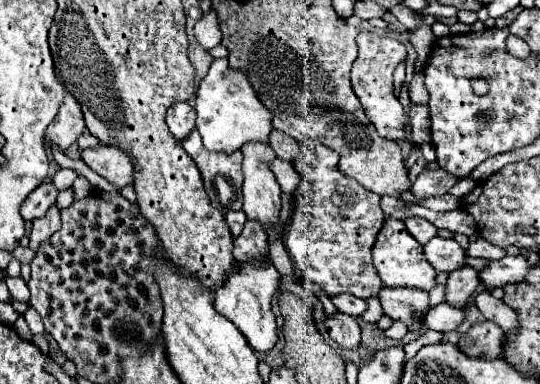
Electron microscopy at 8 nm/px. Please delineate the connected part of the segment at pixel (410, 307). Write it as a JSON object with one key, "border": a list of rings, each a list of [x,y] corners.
{"border":[[[383,286],[379,292],[379,302],[381,302],[383,312],[389,318],[405,322],[409,330],[423,324],[423,322],[413,320],[413,312],[429,308],[429,296],[425,290],[419,290],[419,288],[387,288],[387,286]]]}

